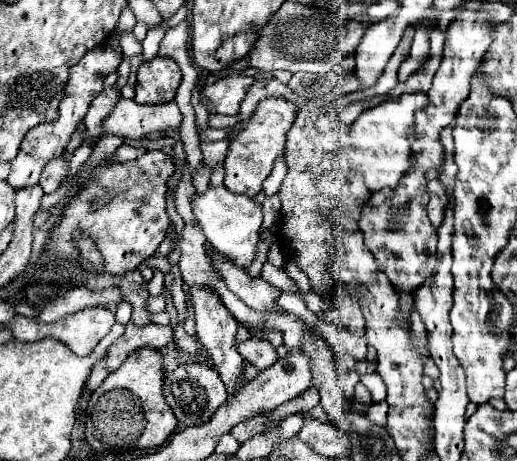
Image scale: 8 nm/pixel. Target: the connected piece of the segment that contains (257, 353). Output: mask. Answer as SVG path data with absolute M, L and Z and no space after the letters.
M251 337L251 339L243 341L243 343L239 343L239 353L249 363L253 363L257 369L267 369L269 365L273 365L277 361L275 347L269 341L257 339L257 337Z

